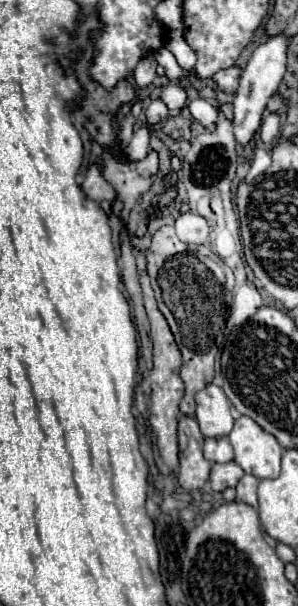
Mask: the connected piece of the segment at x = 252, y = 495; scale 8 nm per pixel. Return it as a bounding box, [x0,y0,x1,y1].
[236,474,260,508]

